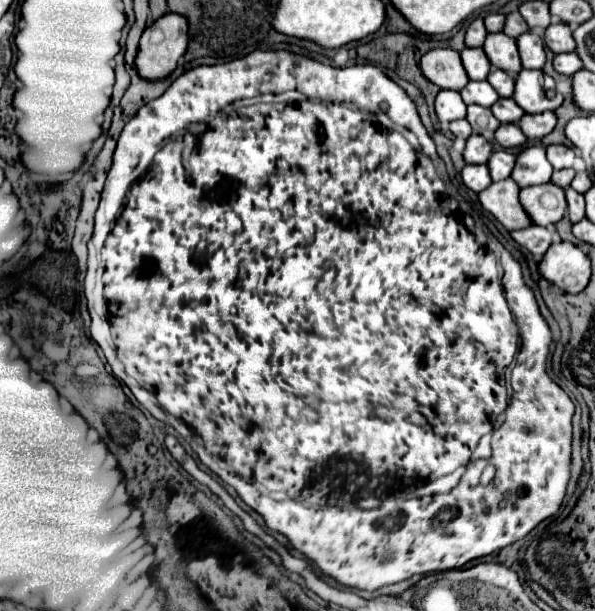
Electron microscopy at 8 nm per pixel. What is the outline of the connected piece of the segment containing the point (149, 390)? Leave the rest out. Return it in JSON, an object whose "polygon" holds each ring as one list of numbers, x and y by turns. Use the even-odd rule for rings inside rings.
{"polygon":[[255,50,249,56,239,58,239,60,231,60,231,62,215,64,215,66,197,66,197,68,185,72,183,76,179,76,167,88,167,92,159,100,151,100,151,104,145,104,127,122,127,126,123,128,123,132,119,136,115,154,113,154,111,170,109,170,109,176,106,178,100,203,95,213,93,234,87,244,88,261,84,280,84,294,92,320,90,337,105,352,112,374,131,390,142,408,151,412,157,420,173,426,179,432,179,436,183,436,191,444,191,448,195,450,199,460,213,474,217,474,225,484,233,486,237,490,239,498,247,506,251,506,257,514,263,516,267,528,287,536,291,546,297,552,301,552,303,556,307,556,311,562,315,562,317,568,325,576,331,576,339,584,349,586,349,588,357,588,357,590,377,590,381,586,401,582,401,580,411,578,415,574,431,574,431,572,445,572,445,570,463,568,467,562,471,562,475,558,497,552,497,550,521,540,539,522,543,522,545,518,553,516,559,510,559,506,563,502,563,496,565,496,567,482,569,482,571,416,575,412,575,406,573,406,571,398,545,372,545,360,547,360,549,344,551,344,551,330,549,330,547,322,543,320,543,316,539,314,539,308,537,308,537,302,535,302,535,296,533,296,531,288,527,288,527,284,523,280,519,262,505,250,505,247,488,230,481,229,479,225,475,224,477,220,474,217,457,214,457,212,449,210,445,194,443,194,447,187,447,181,445,163,438,156,434,141,426,128,423,128,423,124,419,120,419,114,415,110,415,104,393,80,389,80,381,72,379,66,355,64,355,66,347,66,347,68,333,68,333,66,319,64,315,60,309,60,309,58,293,56,293,54,283,52,283,50],[487,464,495,466,495,478,493,478,493,482,483,486,479,476,481,476,481,472],[423,484,429,484,427,488,431,492,443,493,433,494,433,496,425,495,423,498,409,497,404,493,408,492,413,486,423,486]]}

